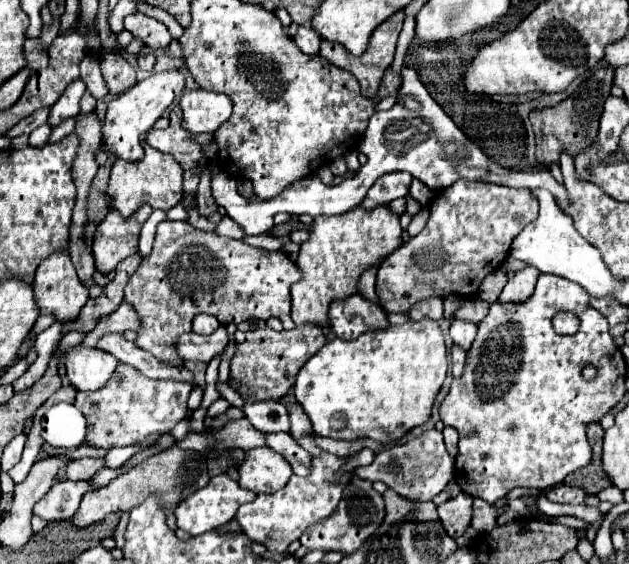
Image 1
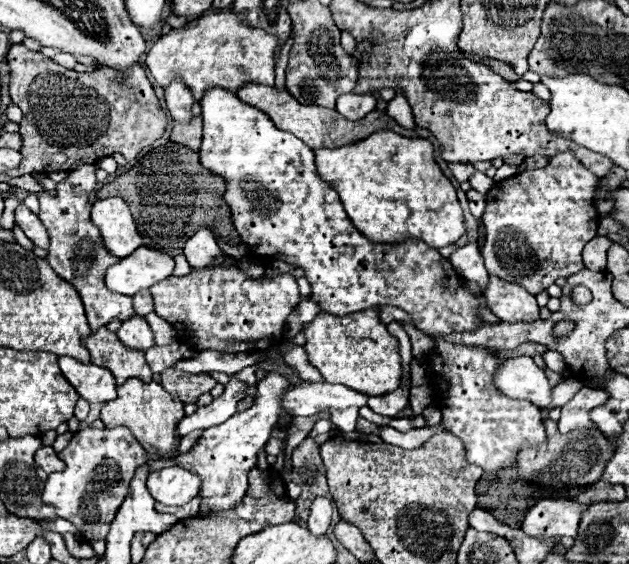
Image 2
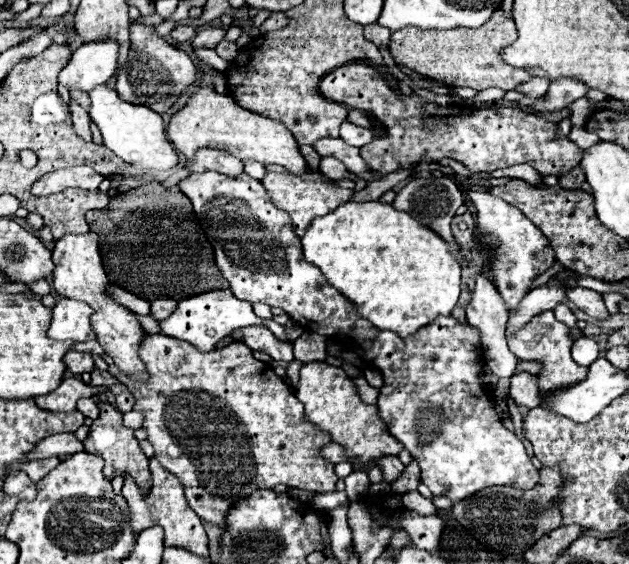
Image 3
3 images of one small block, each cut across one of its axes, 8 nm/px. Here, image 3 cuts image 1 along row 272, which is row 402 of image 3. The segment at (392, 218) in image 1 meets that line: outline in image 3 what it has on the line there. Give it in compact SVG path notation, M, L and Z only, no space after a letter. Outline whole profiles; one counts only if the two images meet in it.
M324 362L304 364L300 368L296 398L304 404L308 422L326 432L332 442L340 444L346 450L346 462L356 460L360 464L370 464L376 462L378 456L398 456L404 450L404 446L394 440L382 426L384 422L378 418L378 408L360 402L352 380L342 368L334 368Z

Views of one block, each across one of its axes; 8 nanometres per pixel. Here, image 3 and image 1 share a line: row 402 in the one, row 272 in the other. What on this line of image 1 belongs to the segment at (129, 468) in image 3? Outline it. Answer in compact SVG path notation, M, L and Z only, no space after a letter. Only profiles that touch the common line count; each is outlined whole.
M142 206L140 210L136 210L134 218L128 220L124 220L116 210L108 212L108 216L96 228L92 244L98 272L108 274L116 268L118 262L138 252L140 230L150 214L150 206Z

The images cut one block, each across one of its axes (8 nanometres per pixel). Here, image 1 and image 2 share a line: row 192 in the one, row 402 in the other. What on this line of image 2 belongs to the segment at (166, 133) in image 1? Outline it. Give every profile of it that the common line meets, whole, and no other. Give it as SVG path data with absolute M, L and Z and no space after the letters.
M166 368L162 372L160 384L166 388L166 392L178 396L184 404L196 404L200 394L206 394L216 386L208 374L188 374L174 368Z

